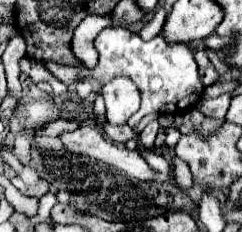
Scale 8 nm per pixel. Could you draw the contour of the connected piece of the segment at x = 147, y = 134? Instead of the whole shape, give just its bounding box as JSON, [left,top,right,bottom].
[141,120,159,148]

